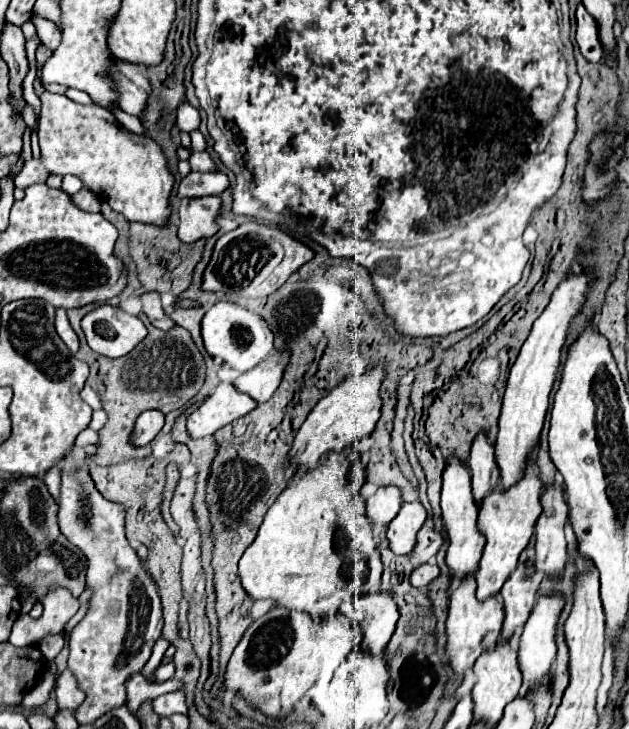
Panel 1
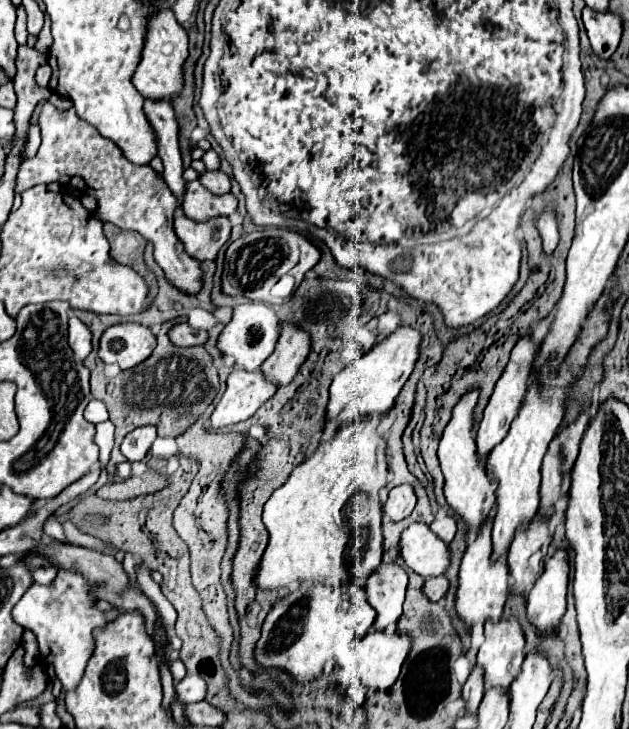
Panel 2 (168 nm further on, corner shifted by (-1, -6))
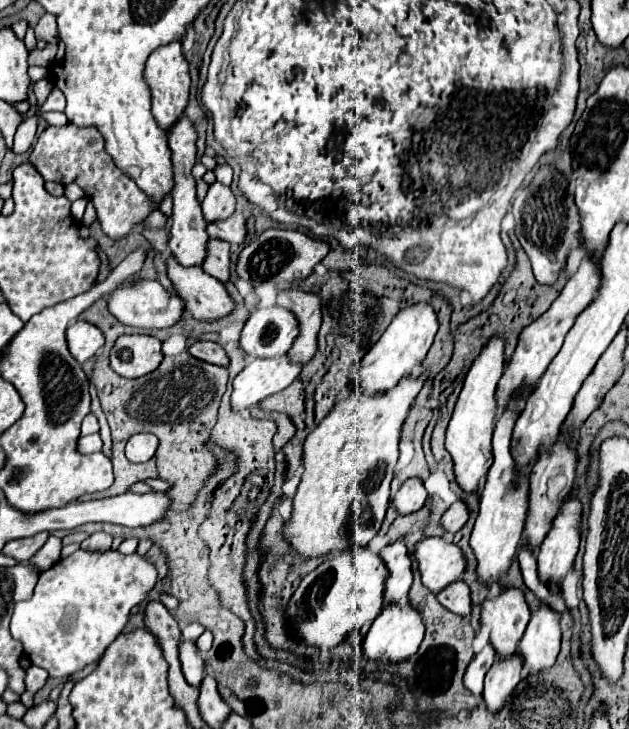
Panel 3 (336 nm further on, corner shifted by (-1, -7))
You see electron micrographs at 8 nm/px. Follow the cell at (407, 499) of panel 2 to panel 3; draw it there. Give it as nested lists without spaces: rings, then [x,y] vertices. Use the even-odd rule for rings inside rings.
[[[408,478],[400,486],[400,490],[396,492],[392,504],[398,510],[398,514],[412,514],[424,506],[426,498],[428,498],[428,492],[426,492],[422,480],[420,478]]]

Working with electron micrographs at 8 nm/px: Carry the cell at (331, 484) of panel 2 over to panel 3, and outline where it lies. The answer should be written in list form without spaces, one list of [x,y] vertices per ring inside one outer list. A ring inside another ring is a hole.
[[[428,372],[408,374],[392,390],[384,394],[368,394],[356,386],[352,388],[348,398],[334,404],[332,412],[306,438],[304,476],[292,498],[294,510],[284,528],[286,540],[294,546],[298,554],[302,554],[304,558],[326,556],[336,550],[350,548],[350,544],[366,546],[376,536],[376,532],[382,526],[388,502],[390,502],[390,482],[394,478],[394,468],[400,454],[398,450],[400,430],[426,378],[428,378]]]

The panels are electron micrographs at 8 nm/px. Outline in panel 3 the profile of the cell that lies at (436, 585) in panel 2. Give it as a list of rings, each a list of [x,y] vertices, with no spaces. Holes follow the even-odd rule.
[[[458,580],[454,584],[450,584],[448,588],[444,588],[438,594],[438,600],[444,608],[448,608],[450,612],[458,614],[458,616],[468,616],[472,612],[472,602],[470,602],[470,588]]]

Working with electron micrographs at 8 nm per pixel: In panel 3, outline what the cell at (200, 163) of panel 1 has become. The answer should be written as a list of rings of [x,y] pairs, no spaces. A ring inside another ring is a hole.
[[[214,182],[202,202],[204,220],[210,224],[210,222],[230,218],[234,214],[234,204],[236,204],[236,200],[234,200],[232,190],[220,182]]]

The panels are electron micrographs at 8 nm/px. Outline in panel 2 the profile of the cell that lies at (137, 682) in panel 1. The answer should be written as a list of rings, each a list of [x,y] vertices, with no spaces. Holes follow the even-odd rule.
[[[186,675],[182,681],[176,683],[174,691],[176,691],[176,699],[180,703],[194,703],[194,701],[204,699],[206,683],[198,675]]]

